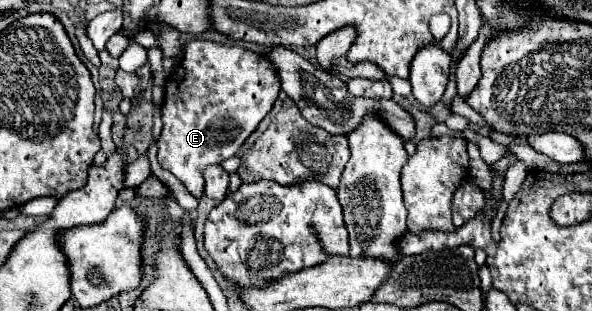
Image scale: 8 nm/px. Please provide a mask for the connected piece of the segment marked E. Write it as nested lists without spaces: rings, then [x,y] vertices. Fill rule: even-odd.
[[[191,40],[183,46],[183,58],[173,74],[165,82],[165,100],[161,106],[163,130],[159,136],[159,164],[177,176],[183,186],[195,198],[203,196],[203,170],[211,164],[221,164],[223,160],[237,154],[243,142],[251,136],[257,124],[267,116],[279,92],[279,80],[271,68],[271,64],[241,46],[219,44],[211,40]]]

